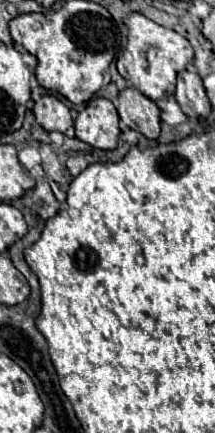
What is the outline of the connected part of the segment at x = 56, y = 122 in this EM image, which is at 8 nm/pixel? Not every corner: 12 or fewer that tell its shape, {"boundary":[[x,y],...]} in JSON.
{"boundary":[[56,96],[34,106],[36,122],[46,130],[66,132],[72,114]]}

